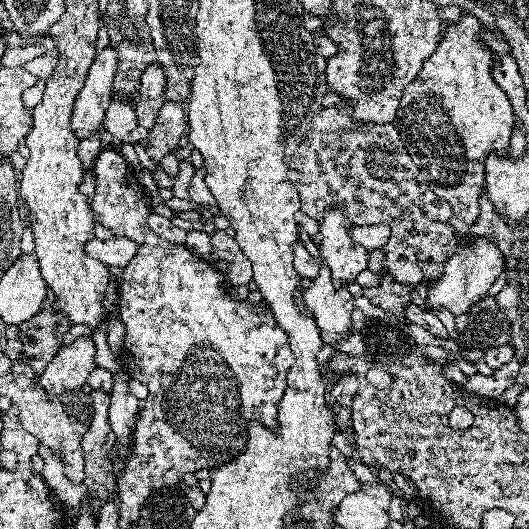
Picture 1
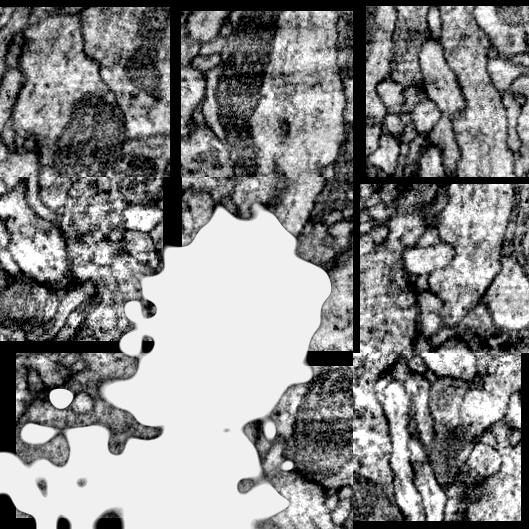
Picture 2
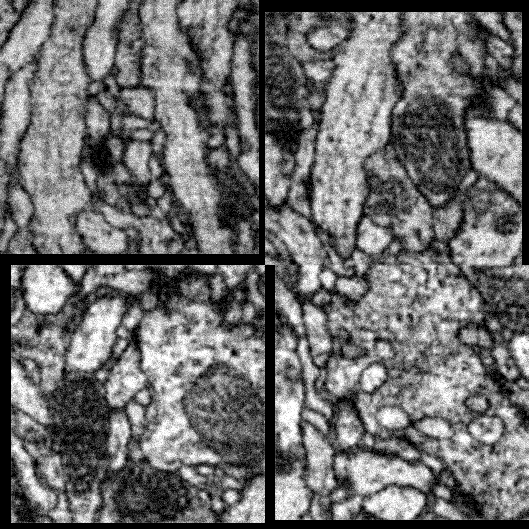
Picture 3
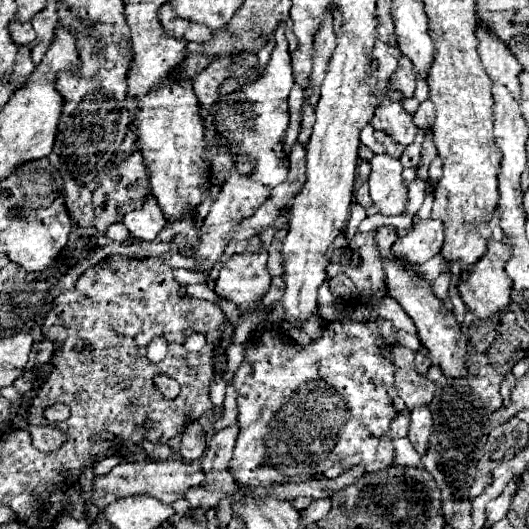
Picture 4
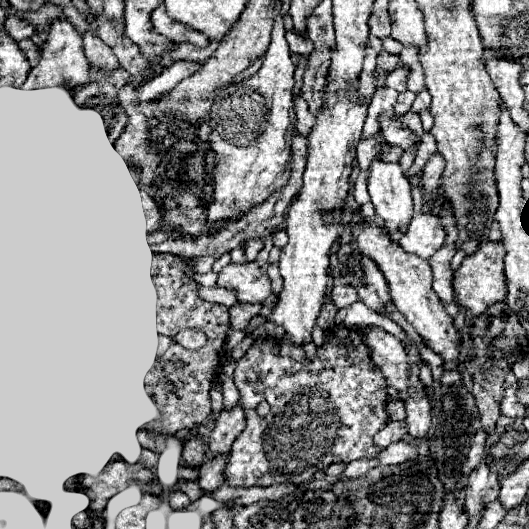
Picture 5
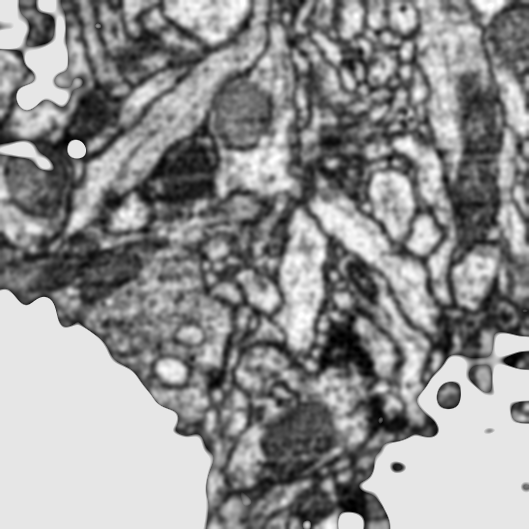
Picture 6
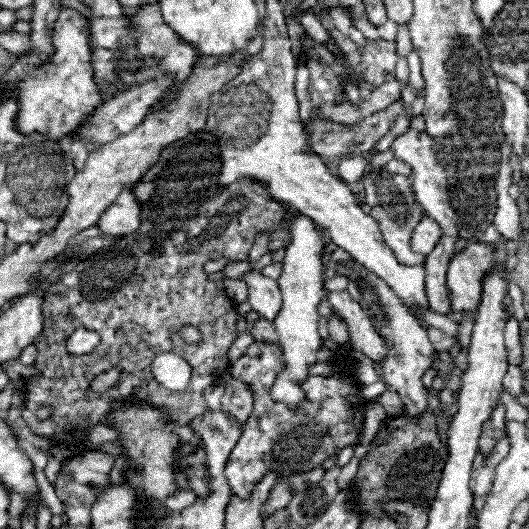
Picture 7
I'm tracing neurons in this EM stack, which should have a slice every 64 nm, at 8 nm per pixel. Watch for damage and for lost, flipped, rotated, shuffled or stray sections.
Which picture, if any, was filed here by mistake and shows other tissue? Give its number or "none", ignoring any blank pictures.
none

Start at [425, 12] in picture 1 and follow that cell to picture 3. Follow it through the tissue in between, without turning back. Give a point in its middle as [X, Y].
[354, 122]

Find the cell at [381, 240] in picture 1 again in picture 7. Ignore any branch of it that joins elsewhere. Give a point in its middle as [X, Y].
[122, 218]

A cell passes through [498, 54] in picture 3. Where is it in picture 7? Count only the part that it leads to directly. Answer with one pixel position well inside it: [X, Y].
[2, 21]

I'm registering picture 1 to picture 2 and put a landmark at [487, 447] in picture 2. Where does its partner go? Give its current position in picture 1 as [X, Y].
[33, 456]

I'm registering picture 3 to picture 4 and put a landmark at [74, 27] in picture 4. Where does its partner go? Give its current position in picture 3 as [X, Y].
[446, 38]

